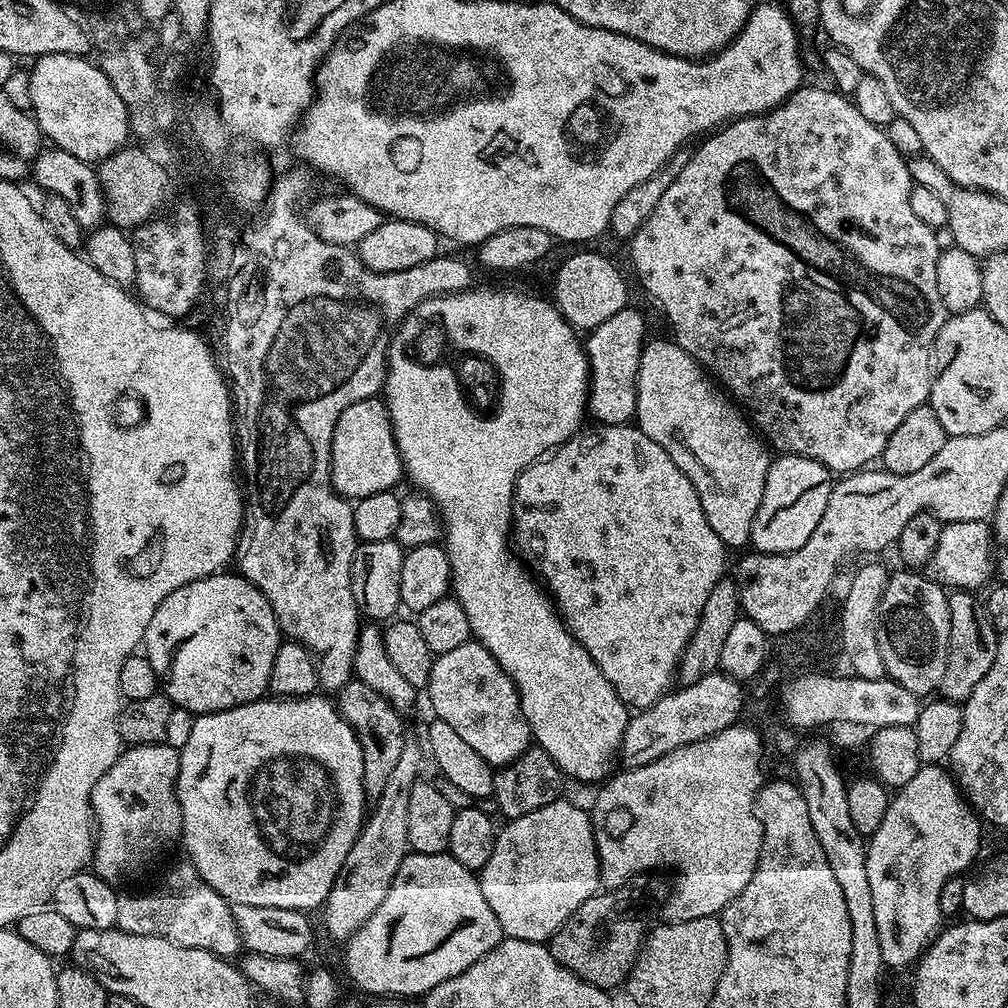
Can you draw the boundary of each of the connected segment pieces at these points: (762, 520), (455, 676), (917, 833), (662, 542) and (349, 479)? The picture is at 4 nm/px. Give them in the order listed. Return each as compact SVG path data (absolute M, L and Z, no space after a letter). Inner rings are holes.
M780 454L775 457L766 476L766 490L762 490L762 506L754 514L751 547L770 556L786 554L806 546L810 534L814 534L822 514L826 514L826 502L834 483L833 473L814 458Z
M475 639L468 640L462 646L433 659L426 695L432 703L431 715L435 719L444 720L446 726L454 726L454 731L478 754L482 754L482 758L486 758L490 765L512 764L527 748L533 747L532 731L522 710L516 684L506 674L506 670L502 670L494 654L490 654L490 650L486 650L486 646L482 646Z
M939 764L921 766L908 785L889 799L886 818L882 818L882 826L878 826L870 837L866 858L866 878L870 878L874 919L878 922L878 946L882 946L882 958L889 969L915 965L928 947L930 938L937 935L942 924L938 906L942 886L946 886L950 877L967 873L977 863L980 827L982 821L960 791L953 773Z
M631 423L601 424L591 427L585 427L576 435L571 436L566 443L561 444L559 448L547 453L543 458L535 460L520 475L512 491L512 531L510 536L521 557L532 556L535 552L540 552L538 576L546 585L561 618L564 619L564 624L576 635L577 642L584 647L586 654L590 654L590 658L594 658L598 670L602 670L602 674L606 674L606 682L610 682L610 686L614 686L618 698L622 698L622 702L628 705L629 709L639 710L658 702L662 697L668 695L673 687L687 646L696 633L696 627L702 618L702 606L706 606L706 598L710 598L710 590L714 590L718 581L725 579L724 555L726 555L726 549L718 538L718 534L714 534L710 522L706 522L702 502L698 502L698 494L694 490L690 478L686 478L686 474L682 474L682 470L678 470L678 466L672 461L670 454L666 454L666 450L662 450L662 446L658 446L658 442L654 442L654 438L646 438L646 434L641 428L633 426Z
M373 398L354 402L338 414L330 450L332 488L349 502L370 498L370 494L393 491L404 476L404 463L392 433L388 406L383 399Z

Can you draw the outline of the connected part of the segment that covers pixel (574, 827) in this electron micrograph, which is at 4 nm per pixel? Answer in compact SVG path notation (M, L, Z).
M561 798L559 800L555 800L554 802L550 802L550 806L542 806L542 810L530 810L530 814L522 814L518 818L514 818L513 820L508 820L505 823L505 828L502 827L495 833L496 841L493 844L493 850L491 851L490 858L487 859L486 864L482 866L478 871L478 879L480 881L480 885L482 886L482 895L486 898L487 904L490 906L490 910L494 910L494 918L498 918L498 926L500 927L501 933L509 940L521 940L522 942L534 942L535 944L543 944L545 942L551 941L552 935L560 929L564 923L569 920L569 918L574 914L574 910L578 910L578 906L582 906L582 902L586 902L592 896L597 895L601 891L602 881L600 879L600 863L598 862L598 850L596 849L596 843L594 842L594 830L592 829L592 817L589 815L587 811L584 812L579 808L576 804L571 804L567 798Z

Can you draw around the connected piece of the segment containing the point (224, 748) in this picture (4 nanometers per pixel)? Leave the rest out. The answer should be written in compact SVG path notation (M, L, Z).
M313 694L310 696L297 696L295 698L261 698L243 704L237 708L230 710L222 710L221 712L205 712L196 716L194 722L194 730L190 730L190 739L186 741L186 746L179 749L180 769L178 770L178 778L176 779L176 797L180 803L180 813L182 814L182 848L188 851L187 859L198 870L200 877L214 890L218 890L218 894L222 894L222 898L227 900L229 904L245 904L246 906L278 906L279 908L299 908L301 910L309 910L308 908L319 909L324 904L327 896L330 894L331 888L334 886L335 880L339 876L339 872L346 862L347 854L350 853L354 842L359 838L360 832L364 828L366 819L366 808L364 810L364 800L366 801L366 793L364 790L364 755L362 754L362 746L356 737L356 731L342 718L339 708L327 695Z

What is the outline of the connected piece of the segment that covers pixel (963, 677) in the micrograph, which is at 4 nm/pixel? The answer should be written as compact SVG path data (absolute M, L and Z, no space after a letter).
M952 590L948 592L950 606L950 642L948 643L948 661L946 674L942 674L938 692L945 700L963 702L974 694L974 686L986 678L990 666L994 666L998 633L990 626L990 618L984 612L984 605L975 600L968 590Z

